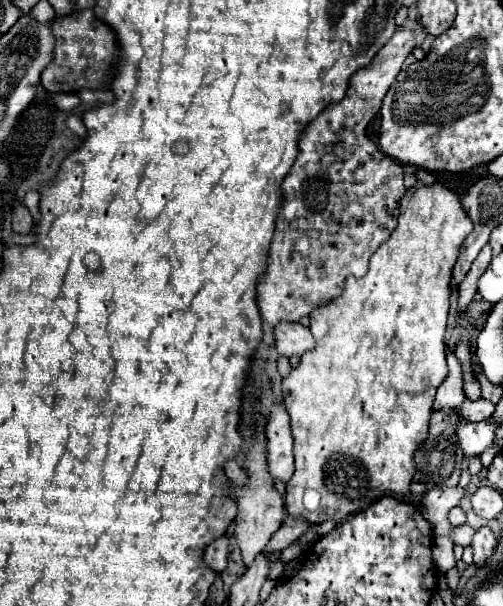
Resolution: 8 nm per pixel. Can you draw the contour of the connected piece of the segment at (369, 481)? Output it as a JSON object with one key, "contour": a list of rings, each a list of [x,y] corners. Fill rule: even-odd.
{"contour":[[[440,178],[426,186],[418,182],[416,186],[408,188],[404,198],[400,200],[400,218],[398,226],[392,232],[392,236],[374,252],[370,260],[368,274],[362,278],[348,278],[344,294],[336,300],[332,300],[326,306],[316,308],[310,318],[310,332],[316,338],[316,348],[312,352],[306,352],[300,358],[300,366],[294,368],[284,380],[282,380],[282,394],[284,394],[284,406],[286,412],[290,414],[290,426],[292,426],[292,436],[294,436],[294,460],[296,460],[296,470],[286,486],[286,508],[290,516],[302,516],[312,524],[322,524],[328,518],[346,518],[352,512],[364,510],[370,502],[380,498],[382,494],[398,494],[404,496],[408,494],[408,486],[412,482],[412,474],[416,470],[412,458],[414,452],[418,450],[420,442],[428,434],[428,422],[432,414],[432,402],[436,388],[444,382],[448,376],[448,366],[446,366],[446,344],[444,344],[444,332],[446,332],[446,320],[448,320],[448,308],[450,308],[450,294],[452,294],[452,266],[458,258],[460,246],[466,240],[466,236],[472,232],[472,220],[468,218],[468,212],[462,206],[462,196],[446,186]]]}

